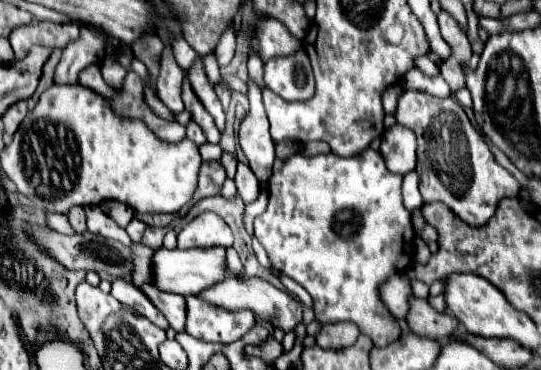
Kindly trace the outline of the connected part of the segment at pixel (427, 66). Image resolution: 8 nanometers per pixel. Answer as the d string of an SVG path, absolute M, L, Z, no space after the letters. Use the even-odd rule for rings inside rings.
M417 57L415 67L421 69L425 75L437 75L439 73L439 65L433 63L429 57Z

